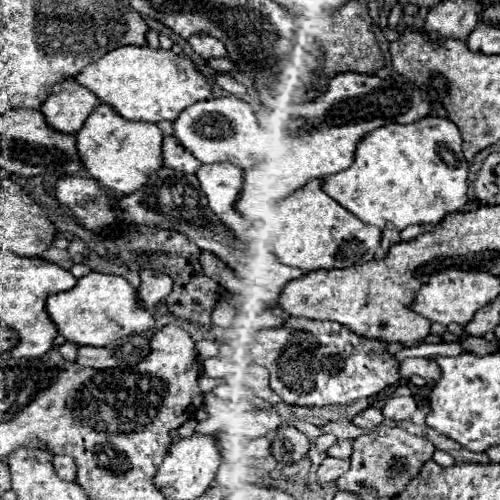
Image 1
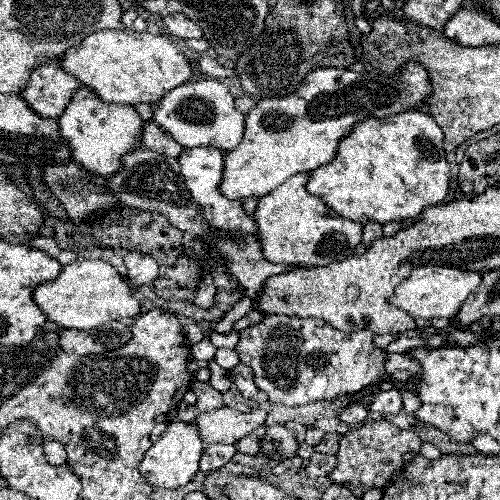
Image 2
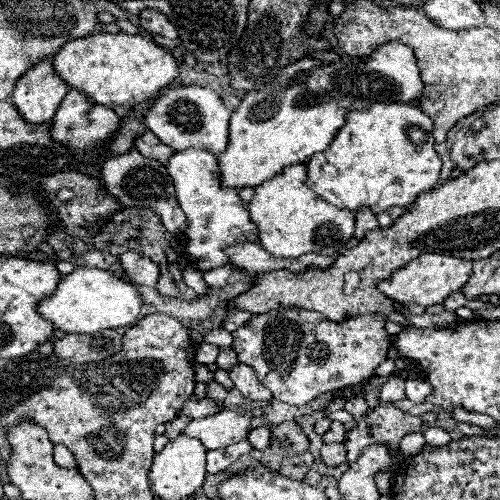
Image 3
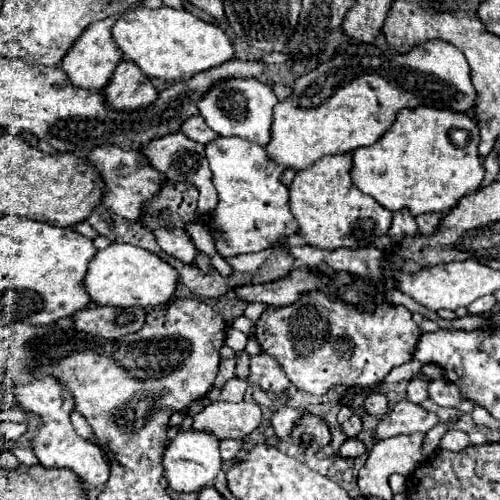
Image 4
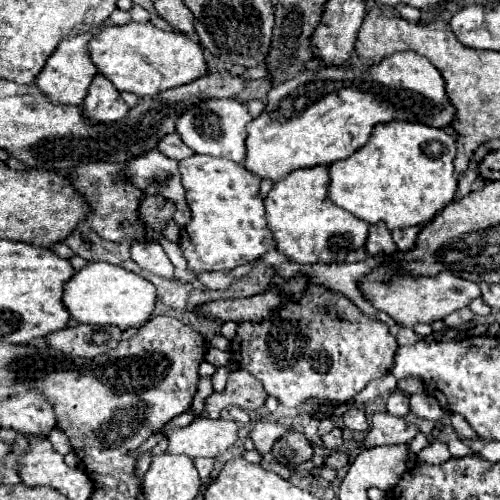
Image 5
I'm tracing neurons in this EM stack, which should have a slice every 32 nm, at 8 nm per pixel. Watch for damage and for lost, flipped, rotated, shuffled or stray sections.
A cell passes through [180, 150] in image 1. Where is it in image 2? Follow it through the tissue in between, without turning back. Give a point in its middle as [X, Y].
[153, 137]

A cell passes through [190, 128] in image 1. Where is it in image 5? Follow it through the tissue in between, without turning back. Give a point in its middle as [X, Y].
[218, 127]

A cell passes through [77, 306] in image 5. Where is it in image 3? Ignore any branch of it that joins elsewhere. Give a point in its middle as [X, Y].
[90, 301]

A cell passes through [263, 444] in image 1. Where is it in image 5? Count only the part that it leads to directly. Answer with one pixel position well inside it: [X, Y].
[266, 434]

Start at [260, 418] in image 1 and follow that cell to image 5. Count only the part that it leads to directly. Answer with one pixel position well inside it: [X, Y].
[202, 438]

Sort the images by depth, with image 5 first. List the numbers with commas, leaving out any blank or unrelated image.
5, 4, 3, 2, 1

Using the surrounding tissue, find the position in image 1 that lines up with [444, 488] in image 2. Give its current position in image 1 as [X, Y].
[457, 495]

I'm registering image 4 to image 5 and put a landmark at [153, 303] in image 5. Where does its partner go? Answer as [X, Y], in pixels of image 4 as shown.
[177, 286]

